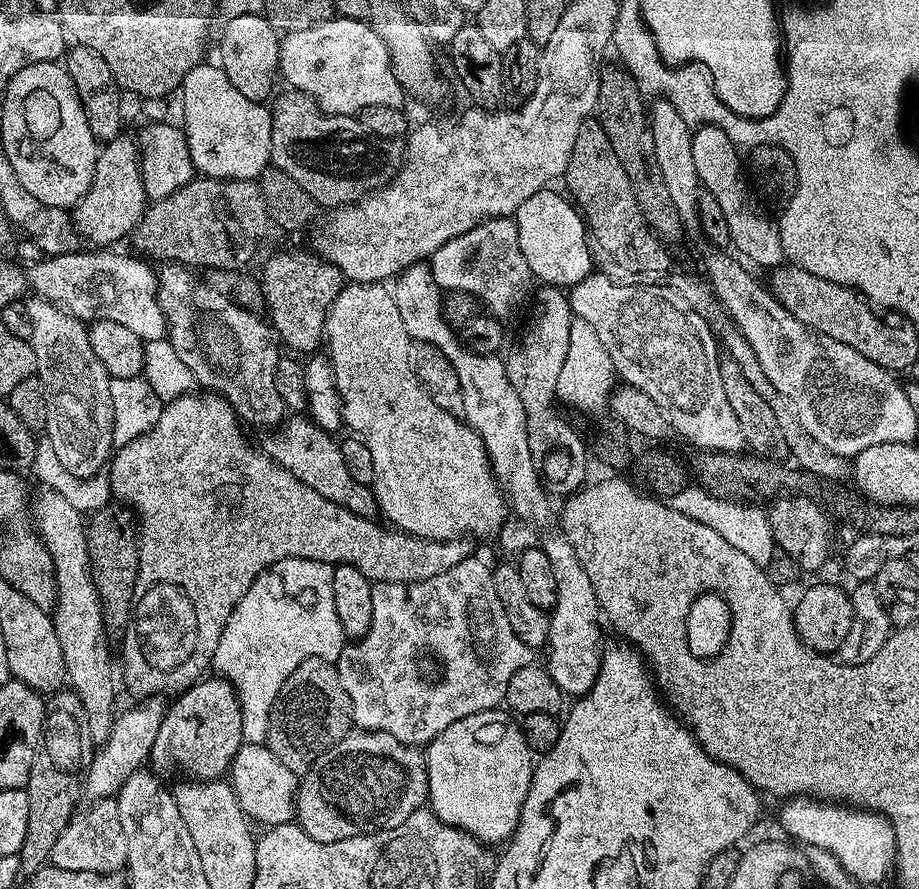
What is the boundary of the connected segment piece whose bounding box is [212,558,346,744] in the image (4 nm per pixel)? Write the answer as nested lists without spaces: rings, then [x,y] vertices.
[[[286,558],[285,560],[279,560],[276,564],[271,564],[269,568],[252,583],[250,590],[246,590],[246,594],[242,594],[238,606],[234,606],[234,610],[222,630],[222,638],[218,638],[218,650],[214,650],[212,668],[215,669],[215,671],[220,671],[217,673],[219,673],[223,679],[230,681],[230,683],[232,683],[232,688],[236,691],[236,697],[239,698],[240,705],[242,706],[242,734],[247,743],[264,744],[265,741],[267,741],[270,714],[272,713],[274,702],[280,697],[280,691],[286,682],[286,678],[290,678],[290,674],[294,674],[294,670],[298,670],[298,666],[302,662],[306,662],[315,656],[327,658],[335,662],[342,654],[346,643],[346,637],[344,635],[342,622],[338,618],[338,610],[334,610],[334,578],[332,577],[332,569],[333,565],[314,562],[306,558]]]

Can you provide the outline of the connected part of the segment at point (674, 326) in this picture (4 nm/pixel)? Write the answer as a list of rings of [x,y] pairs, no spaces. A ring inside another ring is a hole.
[[[593,274],[571,285],[573,317],[584,320],[598,334],[612,359],[617,377],[627,387],[642,390],[658,402],[671,431],[706,452],[740,452],[745,447],[737,415],[730,408],[719,373],[722,348],[713,325],[690,306],[685,298],[663,283],[622,285],[603,274]]]

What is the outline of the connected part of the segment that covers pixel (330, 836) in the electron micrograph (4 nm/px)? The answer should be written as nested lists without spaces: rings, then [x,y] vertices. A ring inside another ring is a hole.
[[[356,730],[341,738],[333,748],[325,750],[325,752],[313,762],[312,767],[309,768],[307,772],[303,773],[296,790],[295,819],[298,821],[300,828],[306,830],[306,834],[310,834],[310,838],[314,838],[316,842],[326,842],[329,844],[330,842],[345,840],[351,836],[360,836],[364,832],[383,832],[386,828],[396,828],[402,822],[406,822],[406,818],[410,818],[410,814],[414,814],[419,808],[425,807],[427,798],[428,762],[425,753],[421,751],[419,747],[398,742],[398,738],[394,738],[385,732]]]

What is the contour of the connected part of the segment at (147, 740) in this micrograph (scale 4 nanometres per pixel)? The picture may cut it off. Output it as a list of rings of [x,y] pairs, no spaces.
[[[149,696],[141,699],[133,708],[119,713],[112,721],[110,738],[95,749],[88,771],[83,778],[82,792],[89,801],[107,800],[115,797],[120,787],[130,778],[130,774],[141,771],[140,764],[152,755],[154,738],[158,738],[158,726],[162,726],[162,718],[166,711],[166,704],[159,696]]]

